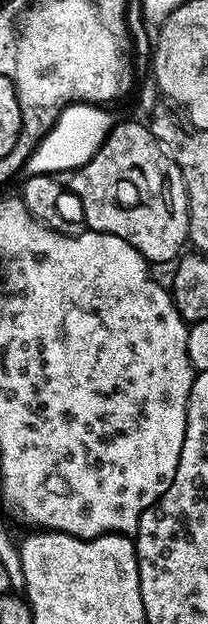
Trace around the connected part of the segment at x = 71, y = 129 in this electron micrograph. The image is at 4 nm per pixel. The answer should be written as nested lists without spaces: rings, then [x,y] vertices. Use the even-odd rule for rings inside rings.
[[[78,102],[62,109],[52,129],[29,156],[23,169],[24,175],[58,175],[61,172],[67,174],[85,165],[101,148],[113,125],[113,118],[101,108],[104,107],[91,102]]]

